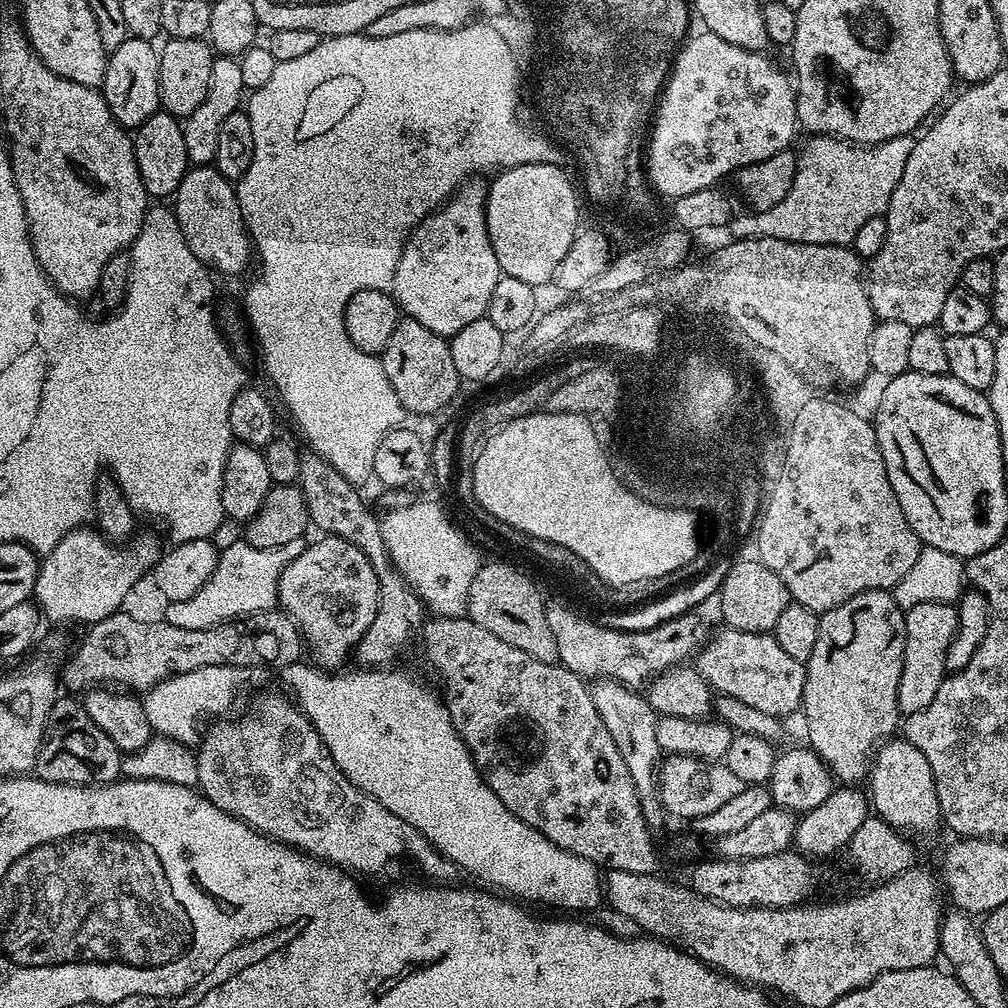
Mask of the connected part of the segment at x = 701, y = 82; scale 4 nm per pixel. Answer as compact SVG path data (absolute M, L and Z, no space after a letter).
M707 30L701 33L701 36L692 36L675 53L647 137L646 176L651 187L667 198L694 194L694 190L719 185L723 176L731 177L746 166L791 149L792 139L798 133L793 81L789 77L787 80L767 60L764 52L751 52L742 46L734 46L734 42L726 42L726 38L718 38Z

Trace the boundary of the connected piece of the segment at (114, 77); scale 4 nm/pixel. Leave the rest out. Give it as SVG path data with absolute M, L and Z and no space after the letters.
M129 36L122 46L118 46L118 50L109 55L102 91L104 101L110 106L116 121L125 130L139 128L146 118L160 108L160 58L157 45L150 40Z

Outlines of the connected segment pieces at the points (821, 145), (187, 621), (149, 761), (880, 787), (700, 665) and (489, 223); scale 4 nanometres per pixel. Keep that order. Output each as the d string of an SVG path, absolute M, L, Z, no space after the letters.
M813 135L796 156L794 182L786 198L782 198L778 206L748 214L752 216L737 215L730 224L730 232L733 232L731 235L738 240L749 240L751 236L769 236L799 244L851 245L854 234L858 234L858 230L866 222L870 222L870 218L887 213L894 186L898 186L898 178L902 178L902 170L906 170L906 158L910 158L913 143L911 135L895 136L871 146L837 140L835 136Z
M303 539L290 542L281 548L262 550L243 542L223 549L220 561L210 574L210 582L194 594L194 598L174 600L167 605L166 619L169 624L186 630L202 630L225 624L227 620L239 620L253 612L267 612L277 607L278 578L291 560L306 547Z
M210 666L209 668L199 668L198 670L194 670L193 672L184 672L181 676L177 676L175 678L169 678L164 681L163 684L155 687L149 688L146 695L143 697L144 701L144 709L146 710L146 718L150 718L150 726L152 727L153 733L159 734L160 732L164 736L169 736L172 740L177 740L178 743L168 739L168 738L159 738L159 736L154 736L151 740L148 741L146 747L141 748L139 751L134 753L127 753L120 761L120 773L125 779L132 780L158 780L158 781L168 781L174 782L176 785L186 785L188 787L195 787L199 783L198 778L198 766L197 766L197 758L195 755L195 751L193 749L189 749L184 744L192 744L195 745L197 741L201 739L202 736L202 727L200 728L200 723L203 722L204 716L216 716L212 718L220 718L224 711L227 710L228 707L231 706L232 703L236 700L236 691L240 688L240 676L242 676L241 669L239 668L223 668L222 666Z
M907 738L896 739L885 740L874 753L866 777L866 784L872 787L870 804L875 815L885 820L891 828L899 828L901 833L913 837L928 836L942 824L933 771L926 754L922 754L918 746L911 744Z
M720 626L695 653L694 667L706 678L713 693L730 694L766 714L787 718L795 708L797 711L801 707L804 698L804 664L790 658L790 654L778 646L776 637L766 632Z
M519 164L505 168L493 184L487 185L488 198L484 202L486 226L494 254L498 258L501 273L510 278L519 278L533 286L541 286L553 279L570 244L574 242L580 224L580 204L576 201L576 188L563 172L560 164Z

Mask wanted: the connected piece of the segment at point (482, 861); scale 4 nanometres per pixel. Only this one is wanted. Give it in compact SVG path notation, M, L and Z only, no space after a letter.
M297 662L283 669L282 672L285 682L288 683L289 690L287 689L287 691L294 697L295 703L303 712L305 718L318 730L318 734L323 738L325 746L328 747L330 758L334 758L334 762L343 776L348 777L358 790L367 792L375 800L382 802L382 806L386 806L386 810L398 814L398 818L402 818L410 826L414 826L414 830L421 832L447 860L451 860L456 865L457 869L464 871L465 868L470 875L477 876L481 880L481 882L479 881L481 885L491 886L493 889L499 890L501 893L507 894L520 902L533 900L536 904L553 904L556 908L569 908L572 911L569 913L572 914L584 914L580 912L586 911L587 908L596 908L599 904L602 904L601 869L588 860L575 856L572 852L562 850L557 844L550 842L550 838L546 838L538 829L532 828L529 824L523 824L504 805L502 798L498 798L498 794L494 794L494 790L490 790L490 786L476 769L476 763L472 761L472 755L468 753L468 747L465 746L460 735L454 730L454 722L446 710L443 699L435 691L432 693L422 681L415 680L408 672L388 672L392 670L360 671L364 672L345 671L343 674L333 674L328 670L317 670L308 662Z

